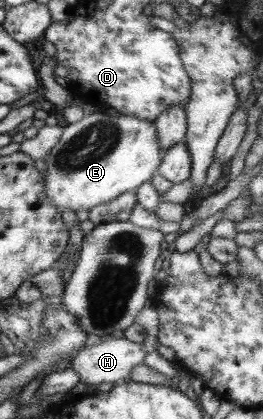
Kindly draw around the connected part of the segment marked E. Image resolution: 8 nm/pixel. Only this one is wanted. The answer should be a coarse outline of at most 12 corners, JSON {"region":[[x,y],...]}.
{"region":[[103,110],[63,128],[44,198],[90,210],[149,182],[152,123]]}

